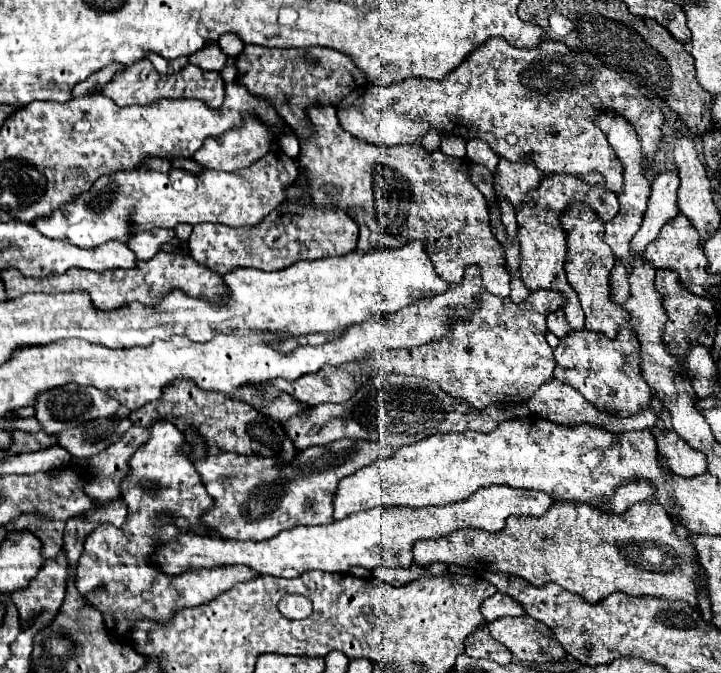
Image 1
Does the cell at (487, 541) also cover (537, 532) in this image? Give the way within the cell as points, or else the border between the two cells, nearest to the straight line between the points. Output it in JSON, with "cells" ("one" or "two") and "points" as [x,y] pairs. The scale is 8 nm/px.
{"cells":"one","points":[[507,540],[519,544],[530,527]]}

